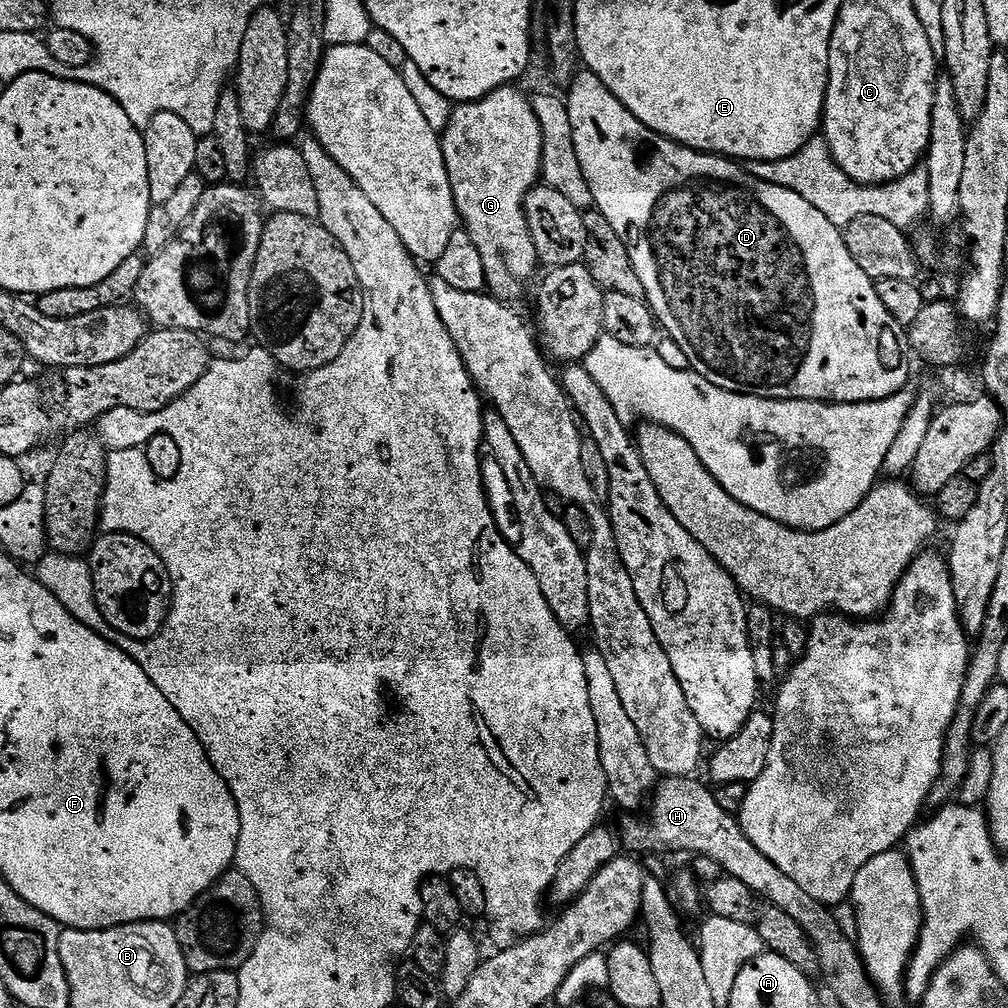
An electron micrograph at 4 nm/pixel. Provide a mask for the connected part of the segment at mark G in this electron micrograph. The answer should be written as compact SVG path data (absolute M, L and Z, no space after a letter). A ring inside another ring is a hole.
M505 86L496 88L493 92L488 92L480 100L469 100L460 102L455 105L456 108L452 112L452 117L448 120L448 125L445 126L444 132L442 128L442 147L444 150L444 161L446 162L446 170L450 178L450 186L452 187L452 197L456 203L456 210L461 221L468 223L466 227L467 236L472 239L474 247L477 248L478 254L481 255L482 266L485 268L485 285L487 291L497 298L508 298L511 292L516 292L520 288L520 283L523 280L528 280L532 276L532 271L538 268L536 251L534 250L534 242L532 235L529 234L528 223L524 218L524 195L531 188L537 187L538 179L541 177L540 158L541 152L544 149L544 139L540 130L540 123L532 110L529 97L523 96L516 89L516 86Z

